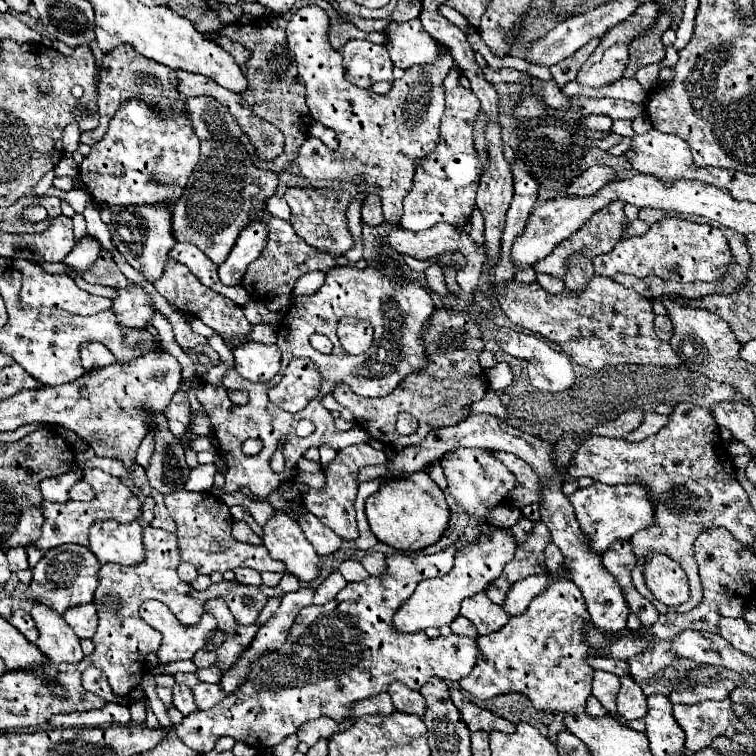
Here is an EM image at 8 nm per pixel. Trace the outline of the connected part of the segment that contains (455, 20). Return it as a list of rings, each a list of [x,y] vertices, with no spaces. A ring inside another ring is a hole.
[[[442,4],[442,6],[440,6],[440,12],[442,12],[442,14],[444,14],[452,24],[456,24],[460,30],[464,30],[464,32],[472,32],[472,26],[468,24],[468,20],[466,20],[460,12],[456,12],[454,8]]]

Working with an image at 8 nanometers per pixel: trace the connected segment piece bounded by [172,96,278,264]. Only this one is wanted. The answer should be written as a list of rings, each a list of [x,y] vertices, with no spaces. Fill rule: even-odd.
[[[212,96],[186,100],[188,114],[196,136],[200,138],[200,162],[186,184],[186,192],[176,200],[172,210],[172,230],[178,242],[196,244],[212,262],[222,264],[236,244],[250,216],[266,208],[266,198],[278,188],[278,174],[254,166],[250,152],[240,144],[242,128]]]

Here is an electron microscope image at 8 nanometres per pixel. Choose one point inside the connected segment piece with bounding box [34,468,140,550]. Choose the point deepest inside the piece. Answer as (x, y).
(63, 523)

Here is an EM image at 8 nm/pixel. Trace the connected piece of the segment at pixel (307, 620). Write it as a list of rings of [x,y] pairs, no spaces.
[[[482,522],[480,526],[468,526],[464,534],[450,544],[446,550],[436,554],[422,554],[422,552],[396,552],[386,556],[386,572],[382,576],[370,576],[362,582],[348,584],[332,602],[324,606],[306,606],[300,610],[286,642],[282,648],[274,652],[266,652],[250,666],[248,678],[242,686],[236,688],[230,696],[226,696],[220,704],[210,710],[200,710],[182,720],[182,724],[172,726],[172,732],[192,750],[200,754],[208,754],[220,736],[232,736],[234,740],[246,742],[252,748],[274,748],[282,744],[288,736],[296,734],[296,730],[314,718],[330,716],[334,720],[342,720],[346,716],[346,708],[352,702],[362,698],[372,698],[380,692],[386,692],[392,682],[408,684],[412,690],[420,690],[420,686],[430,678],[438,676],[444,680],[460,680],[468,676],[470,668],[474,668],[474,660],[478,660],[478,638],[450,634],[440,638],[428,638],[426,634],[400,634],[392,626],[392,616],[400,604],[404,604],[412,592],[416,590],[418,582],[426,578],[444,576],[454,566],[454,552],[466,544],[474,544],[480,534],[490,536],[494,526]]]

